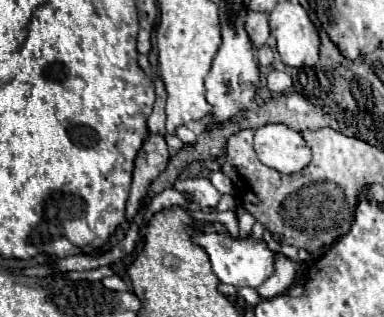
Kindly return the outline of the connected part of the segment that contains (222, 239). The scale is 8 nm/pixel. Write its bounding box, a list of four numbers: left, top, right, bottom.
[189,225,273,287]

